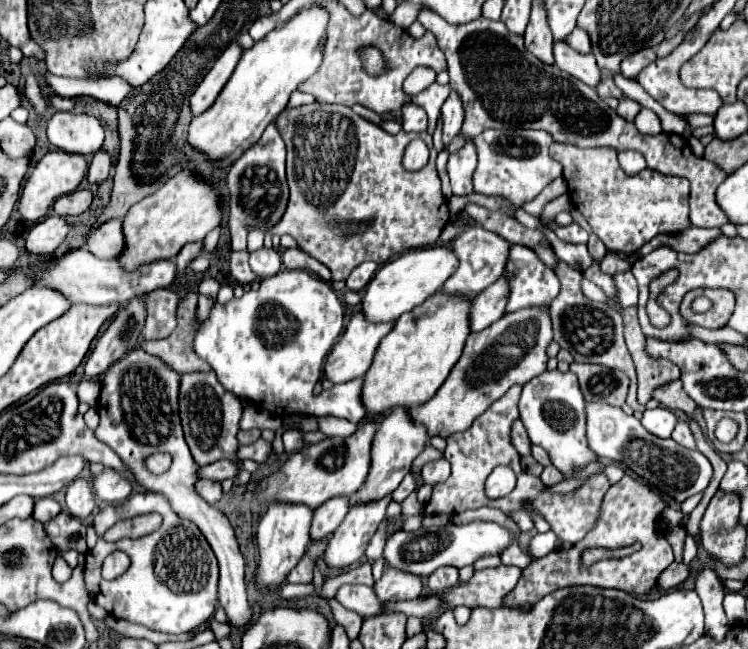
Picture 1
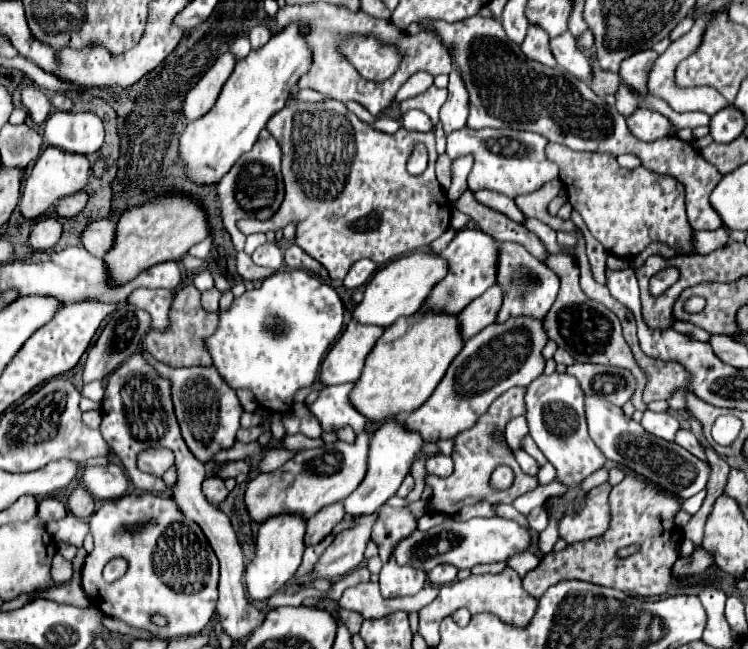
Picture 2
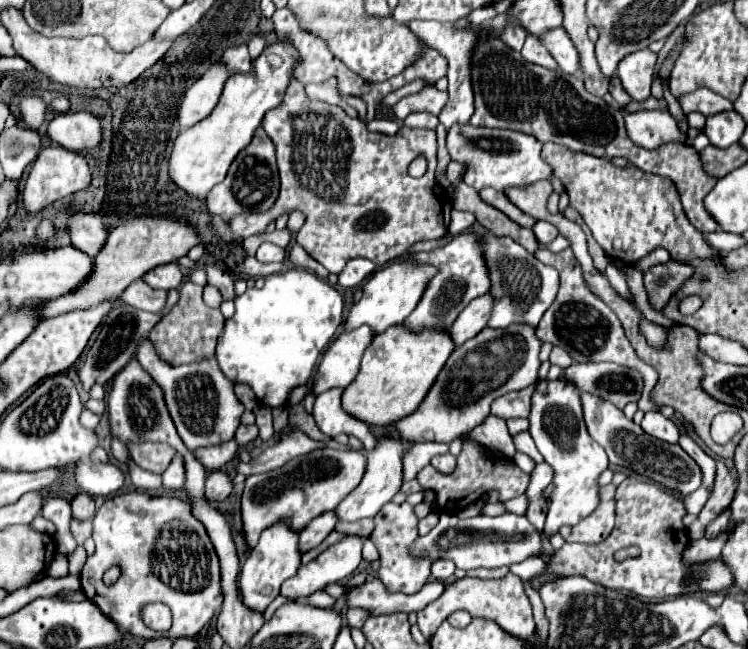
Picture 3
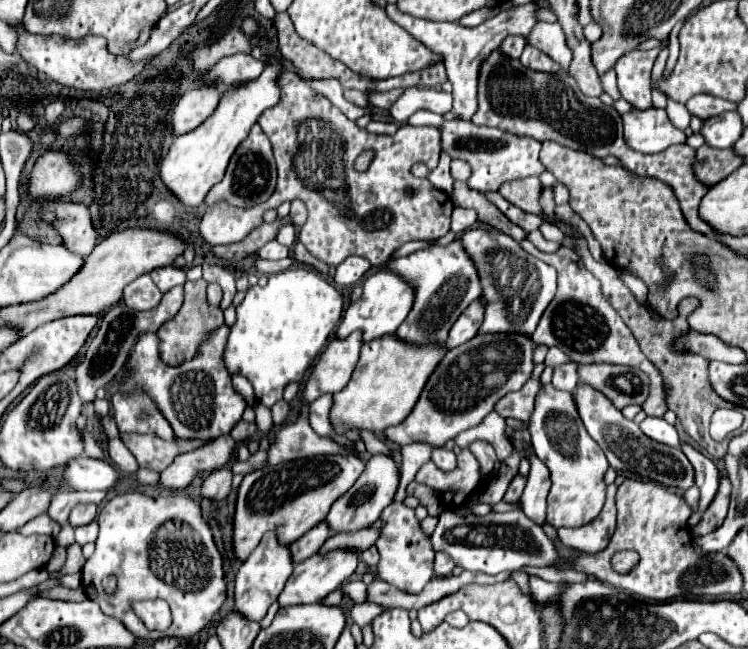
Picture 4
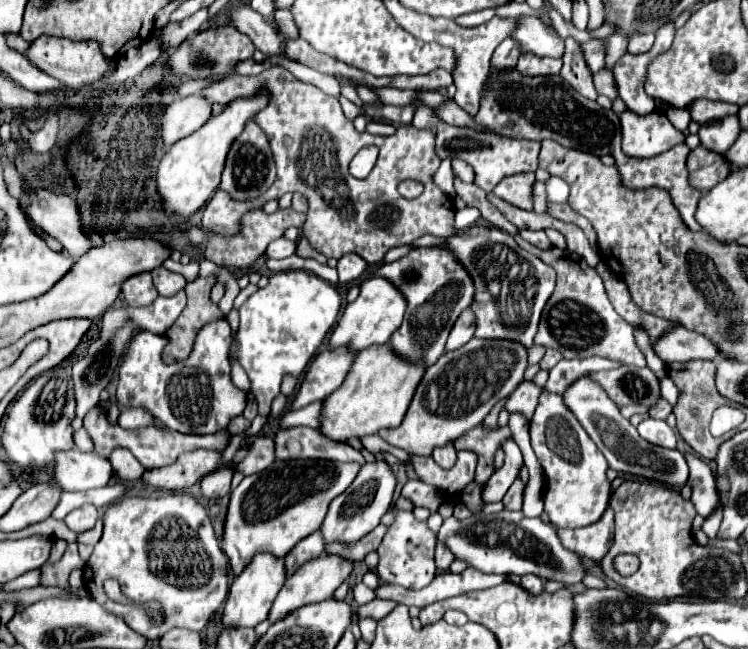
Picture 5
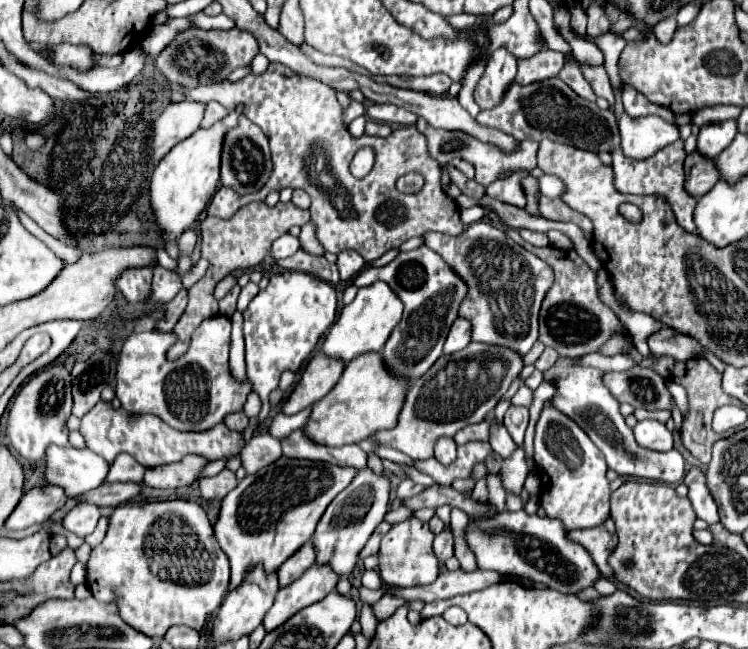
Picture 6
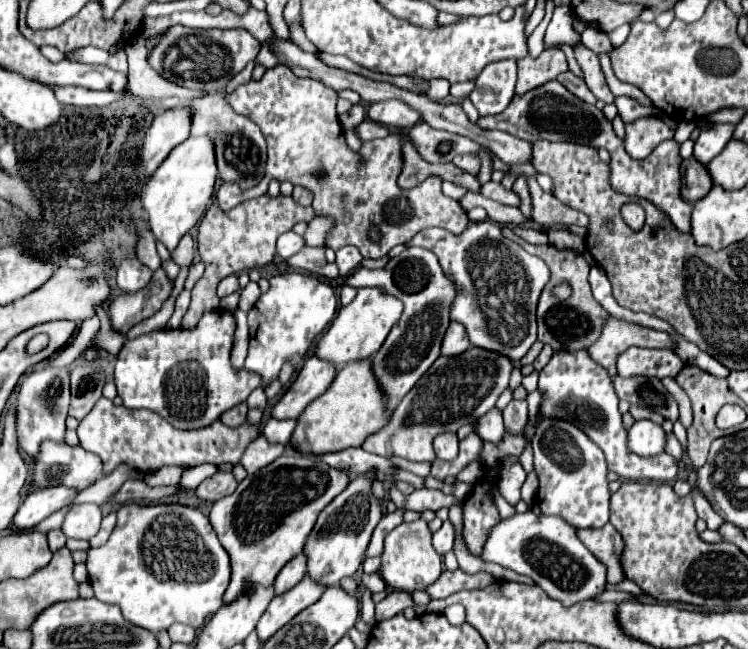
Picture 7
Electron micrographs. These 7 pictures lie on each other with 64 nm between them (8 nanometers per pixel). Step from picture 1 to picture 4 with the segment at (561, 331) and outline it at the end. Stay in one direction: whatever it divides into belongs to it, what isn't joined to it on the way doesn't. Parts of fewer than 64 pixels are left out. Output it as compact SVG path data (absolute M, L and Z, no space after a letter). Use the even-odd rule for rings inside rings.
M524 242L522 248L558 270L558 292L556 292L552 304L544 310L544 316L540 318L540 324L534 330L532 340L536 344L558 346L562 352L566 352L566 356L572 362L578 362L578 364L610 362L610 364L638 366L650 378L650 394L648 394L646 402L642 404L642 410L648 416L664 416L664 412L668 408L664 404L660 372L640 352L640 346L636 344L632 332L628 332L628 326L620 320L620 316L608 304L608 300L604 300L604 296L600 292L600 282L584 268L582 260L576 256L576 252L572 252L570 246L562 246L558 252L546 254L546 252L536 250L530 242Z

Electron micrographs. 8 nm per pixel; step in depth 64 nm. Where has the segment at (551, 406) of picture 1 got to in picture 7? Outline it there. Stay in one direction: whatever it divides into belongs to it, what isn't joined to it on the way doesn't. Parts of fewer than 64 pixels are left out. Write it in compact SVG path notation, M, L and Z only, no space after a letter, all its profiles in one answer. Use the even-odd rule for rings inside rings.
M542 418L536 436L532 440L534 448L534 472L538 474L538 494L536 502L542 514L554 514L574 528L600 528L608 522L608 480L606 480L606 460L600 448L572 422L562 418Z

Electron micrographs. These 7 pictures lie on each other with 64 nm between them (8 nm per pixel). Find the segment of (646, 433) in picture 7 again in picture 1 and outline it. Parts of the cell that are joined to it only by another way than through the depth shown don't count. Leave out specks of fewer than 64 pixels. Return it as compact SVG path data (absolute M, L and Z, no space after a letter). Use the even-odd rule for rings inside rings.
M658 406L658 408L654 408L654 410L644 410L642 426L644 426L650 434L654 434L654 436L658 436L658 438L670 438L674 424L676 424L676 416L674 416L674 412L668 410L668 408Z

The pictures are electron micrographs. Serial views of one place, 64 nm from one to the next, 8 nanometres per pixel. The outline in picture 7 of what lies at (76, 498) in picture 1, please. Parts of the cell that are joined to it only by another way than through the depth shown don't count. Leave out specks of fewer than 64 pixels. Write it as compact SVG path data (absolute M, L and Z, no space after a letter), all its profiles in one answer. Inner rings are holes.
M78 504L66 514L62 532L68 538L90 540L98 532L100 520L102 520L102 512L98 504Z

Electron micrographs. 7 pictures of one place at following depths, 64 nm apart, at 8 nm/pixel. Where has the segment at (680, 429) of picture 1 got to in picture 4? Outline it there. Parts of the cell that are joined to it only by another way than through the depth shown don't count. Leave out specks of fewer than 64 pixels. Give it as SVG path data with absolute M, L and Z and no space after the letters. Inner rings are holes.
M682 444L680 448L696 468L696 486L700 488L700 512L704 512L718 490L720 472L716 464L710 458L706 458L700 450L696 450L692 444Z

